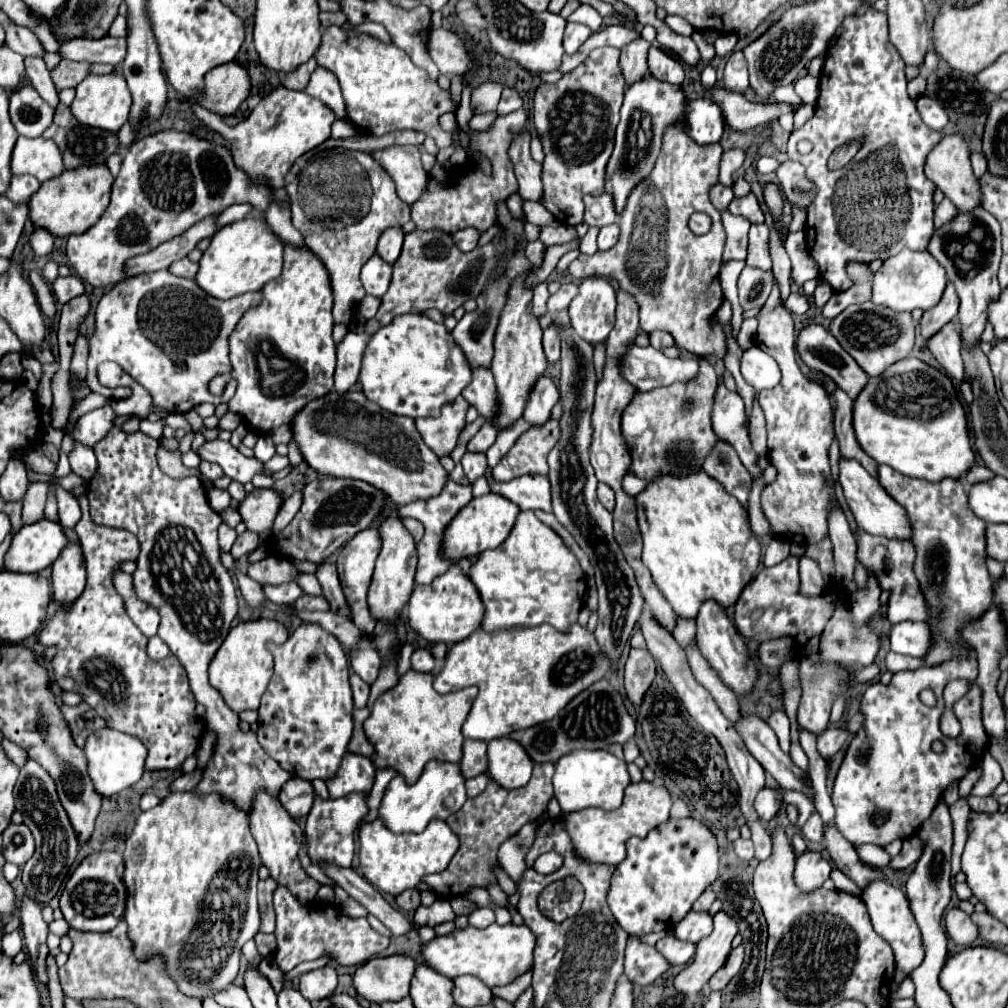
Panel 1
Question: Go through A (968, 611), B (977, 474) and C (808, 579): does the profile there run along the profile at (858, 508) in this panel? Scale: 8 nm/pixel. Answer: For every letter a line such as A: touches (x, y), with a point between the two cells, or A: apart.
A: touches (898, 504)
B: apart
C: apart

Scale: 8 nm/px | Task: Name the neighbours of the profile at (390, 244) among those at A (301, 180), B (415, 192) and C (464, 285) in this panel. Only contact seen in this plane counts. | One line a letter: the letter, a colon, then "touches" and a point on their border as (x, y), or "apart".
A: touches (382, 233)
B: apart
C: touches (401, 249)

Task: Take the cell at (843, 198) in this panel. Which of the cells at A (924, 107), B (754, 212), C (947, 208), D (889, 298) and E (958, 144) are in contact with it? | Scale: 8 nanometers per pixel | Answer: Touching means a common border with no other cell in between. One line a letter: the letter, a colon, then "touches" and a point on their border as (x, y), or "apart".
A: touches (922, 119)
B: apart
C: touches (933, 216)
D: touches (903, 248)
E: touches (925, 162)

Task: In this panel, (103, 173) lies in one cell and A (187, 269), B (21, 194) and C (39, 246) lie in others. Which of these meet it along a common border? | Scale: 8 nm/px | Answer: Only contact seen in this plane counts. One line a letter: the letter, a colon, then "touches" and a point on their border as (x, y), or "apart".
A: apart
B: touches (34, 192)
C: touches (47, 231)

